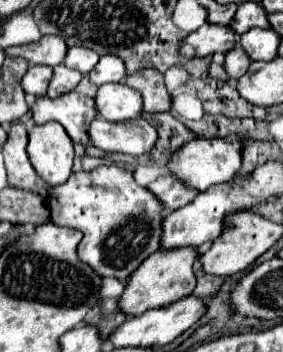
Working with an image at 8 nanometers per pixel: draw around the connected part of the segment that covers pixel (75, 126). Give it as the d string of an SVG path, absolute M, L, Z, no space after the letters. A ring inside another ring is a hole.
M77 92L63 94L55 100L43 96L37 98L33 106L33 120L37 124L45 122L59 122L67 130L73 142L87 144L89 142L89 125L97 118L97 108L93 98L84 96L84 102L77 96Z

